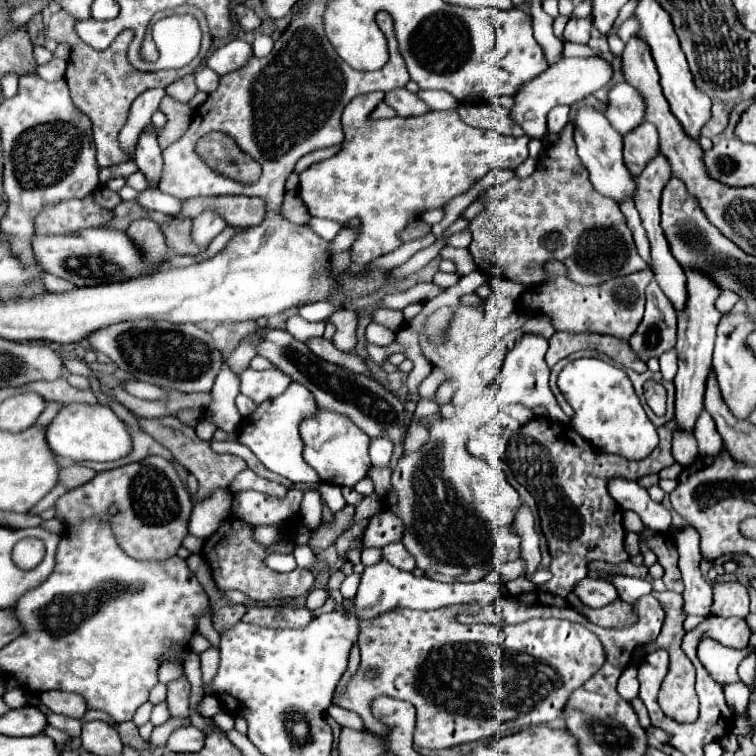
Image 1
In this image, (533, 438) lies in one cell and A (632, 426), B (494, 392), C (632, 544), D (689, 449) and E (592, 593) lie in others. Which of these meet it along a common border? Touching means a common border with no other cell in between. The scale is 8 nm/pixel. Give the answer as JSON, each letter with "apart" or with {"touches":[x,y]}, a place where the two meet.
{"A":{"touches":[611,452]},"B":{"touches":[557,420]},"C":{"touches":[624,547]},"D":{"touches":[671,447]},"E":{"touches":[576,582]}}

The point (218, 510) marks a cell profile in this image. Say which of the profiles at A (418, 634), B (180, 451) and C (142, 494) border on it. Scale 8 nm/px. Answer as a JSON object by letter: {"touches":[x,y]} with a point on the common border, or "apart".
{"A":"apart","B":{"touches":[210,493]},"C":{"touches":[190,517]}}

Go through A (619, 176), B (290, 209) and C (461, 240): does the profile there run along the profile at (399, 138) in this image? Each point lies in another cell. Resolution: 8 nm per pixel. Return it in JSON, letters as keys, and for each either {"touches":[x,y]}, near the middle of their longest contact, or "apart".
{"A":"apart","B":{"touches":[303,204]},"C":"apart"}

